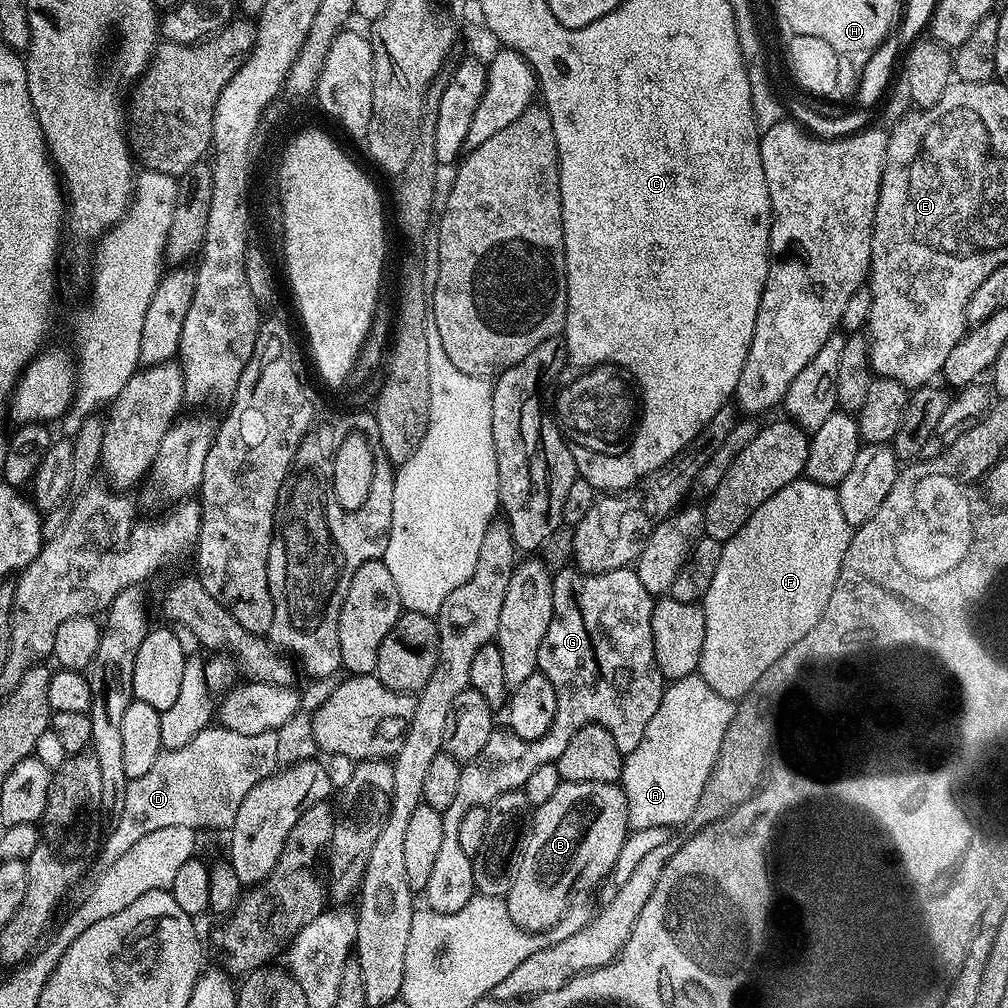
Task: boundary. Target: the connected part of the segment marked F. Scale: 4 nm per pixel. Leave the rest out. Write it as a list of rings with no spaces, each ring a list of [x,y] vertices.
[[[801,478],[782,486],[782,490],[778,490],[778,494],[766,498],[766,502],[762,502],[762,506],[758,506],[758,510],[754,510],[754,514],[750,514],[746,526],[742,530],[738,530],[738,534],[734,534],[734,538],[723,541],[722,560],[718,562],[714,580],[710,582],[710,588],[702,601],[706,636],[702,642],[698,674],[708,683],[710,690],[722,694],[722,698],[727,700],[739,701],[748,695],[748,691],[756,685],[758,678],[762,678],[762,674],[766,674],[766,670],[775,668],[776,663],[783,660],[784,655],[790,652],[793,646],[798,644],[804,636],[808,636],[810,630],[814,630],[818,626],[818,622],[823,620],[824,611],[830,602],[830,594],[834,594],[834,590],[837,588],[838,574],[842,570],[842,558],[853,539],[854,528],[853,525],[846,522],[846,518],[842,518],[842,506],[838,502],[836,488]]]

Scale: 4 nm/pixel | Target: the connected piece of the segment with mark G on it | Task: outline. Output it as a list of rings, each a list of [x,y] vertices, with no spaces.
[[[569,566],[561,570],[560,576],[558,572],[553,579],[552,597],[554,610],[550,628],[542,638],[536,667],[546,678],[550,678],[550,686],[554,686],[554,722],[550,722],[550,730],[546,730],[546,734],[542,734],[542,738],[537,740],[523,740],[510,730],[494,730],[486,741],[486,746],[482,746],[476,757],[461,767],[454,802],[450,802],[450,806],[446,806],[442,813],[442,838],[438,854],[434,858],[434,866],[430,866],[430,878],[422,889],[422,896],[428,899],[427,907],[443,916],[454,914],[454,910],[462,910],[462,906],[466,906],[466,902],[470,902],[476,892],[472,857],[462,850],[461,843],[458,842],[458,826],[471,807],[487,806],[502,794],[523,789],[526,778],[530,778],[530,774],[534,774],[538,766],[546,766],[562,758],[566,742],[570,742],[570,738],[574,738],[574,734],[587,724],[601,724],[603,728],[610,730],[614,742],[618,742],[620,752],[632,752],[634,746],[642,742],[642,734],[646,734],[646,726],[650,724],[654,710],[658,710],[662,702],[666,681],[656,669],[650,630],[654,597],[642,586],[642,582],[638,582],[638,576],[631,567],[595,574],[578,574],[575,567]]]

